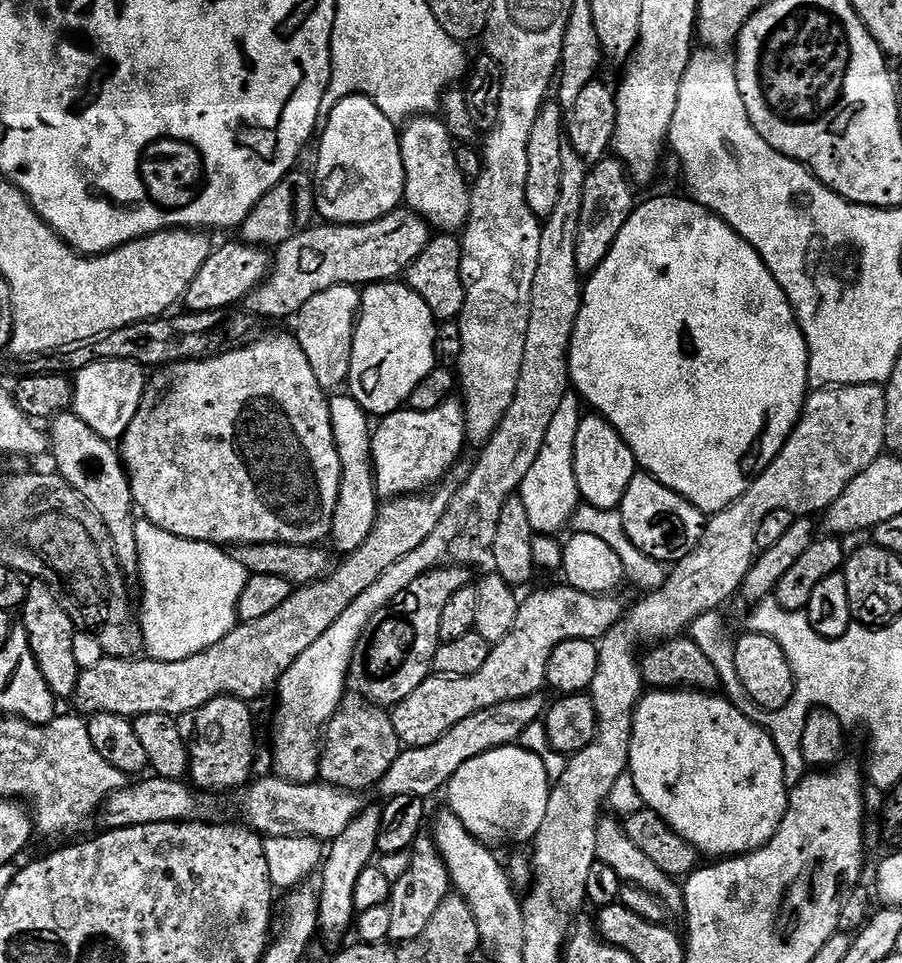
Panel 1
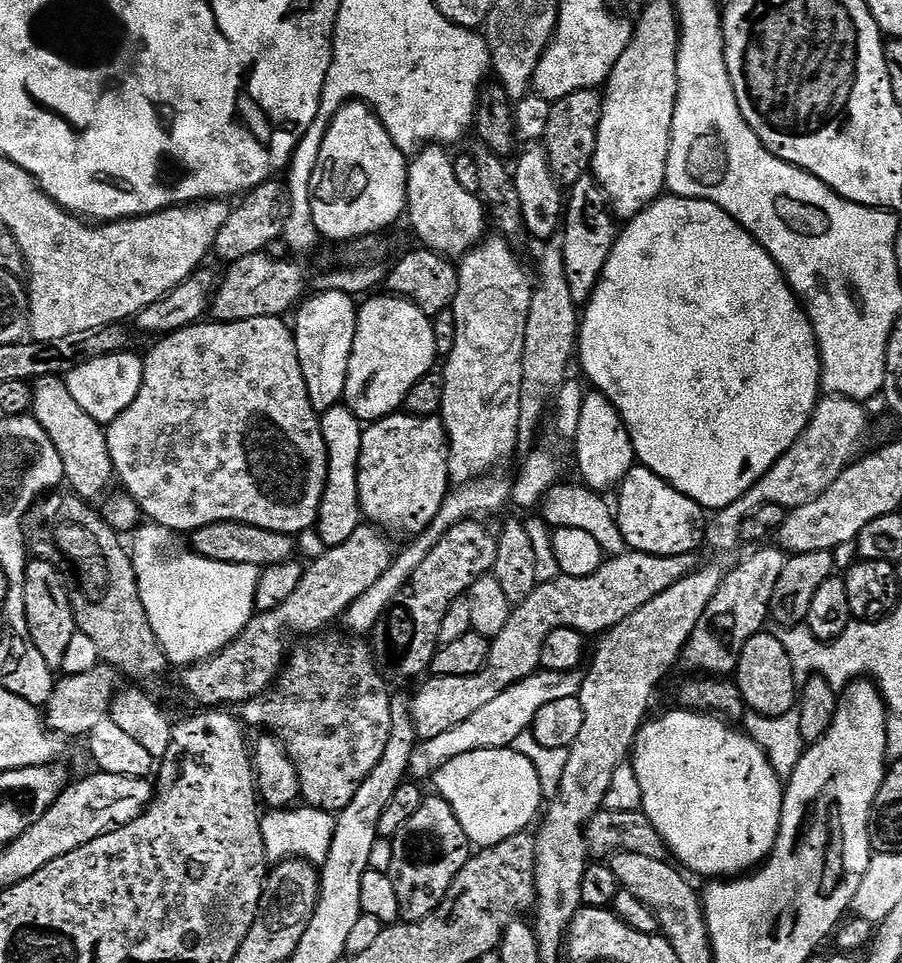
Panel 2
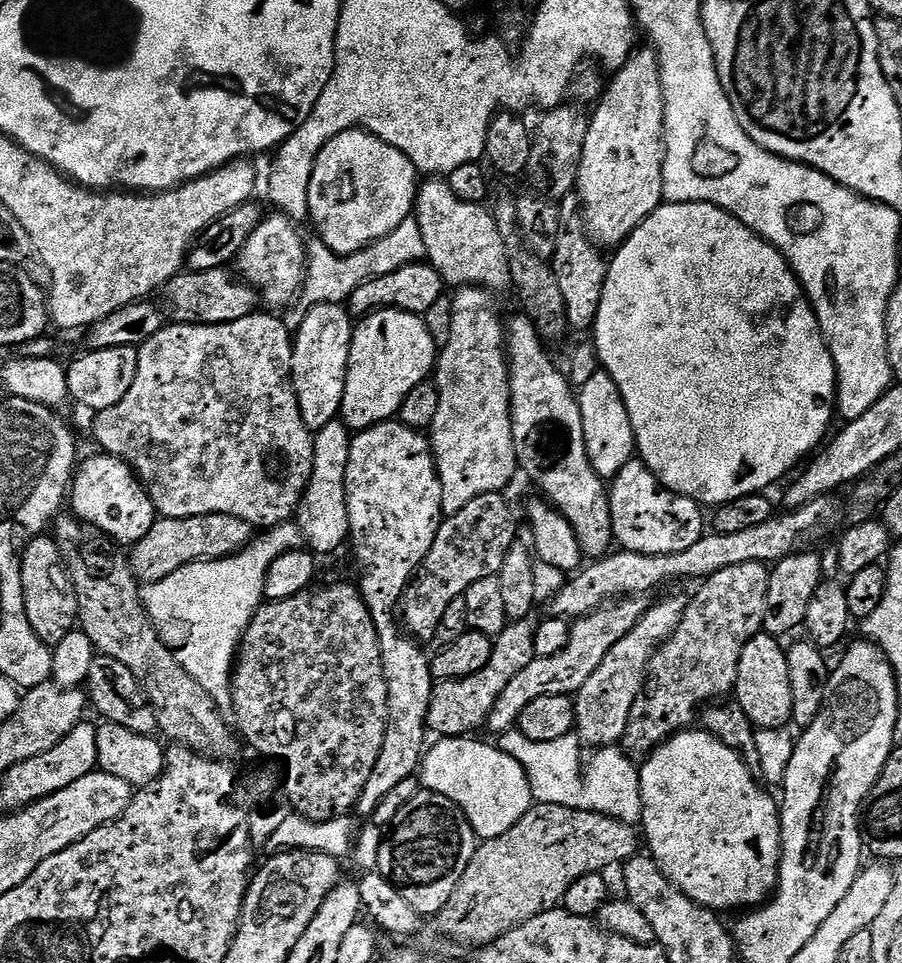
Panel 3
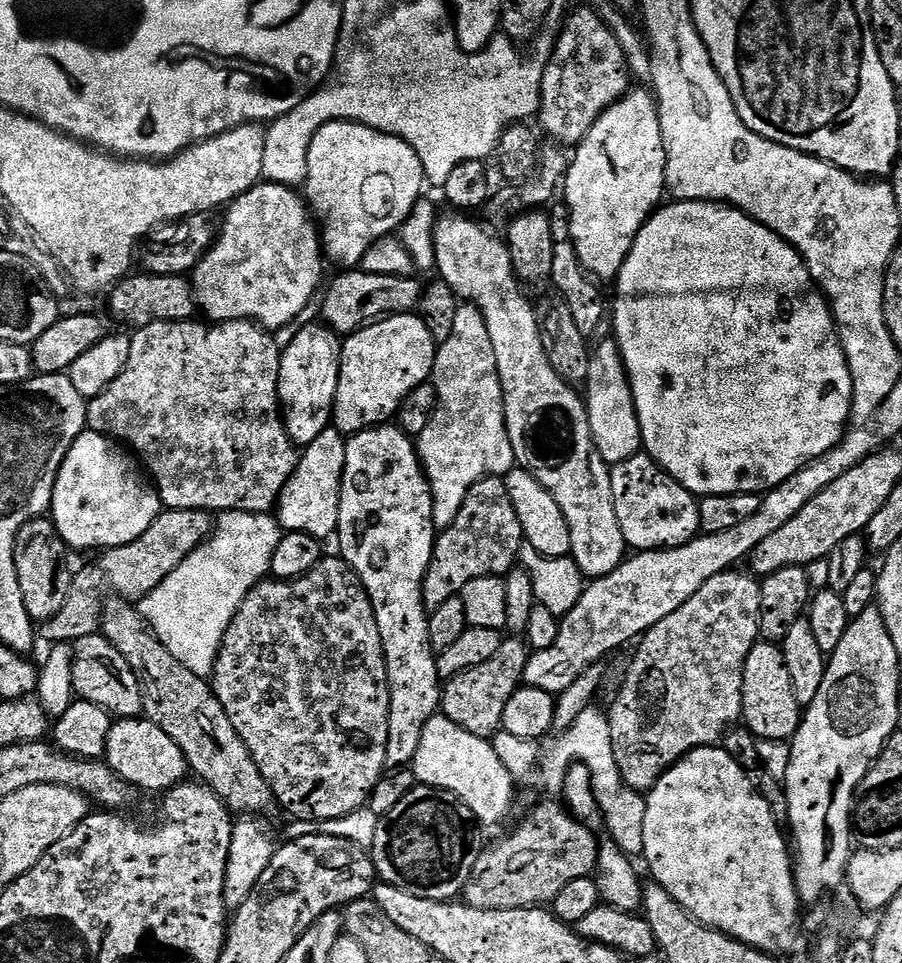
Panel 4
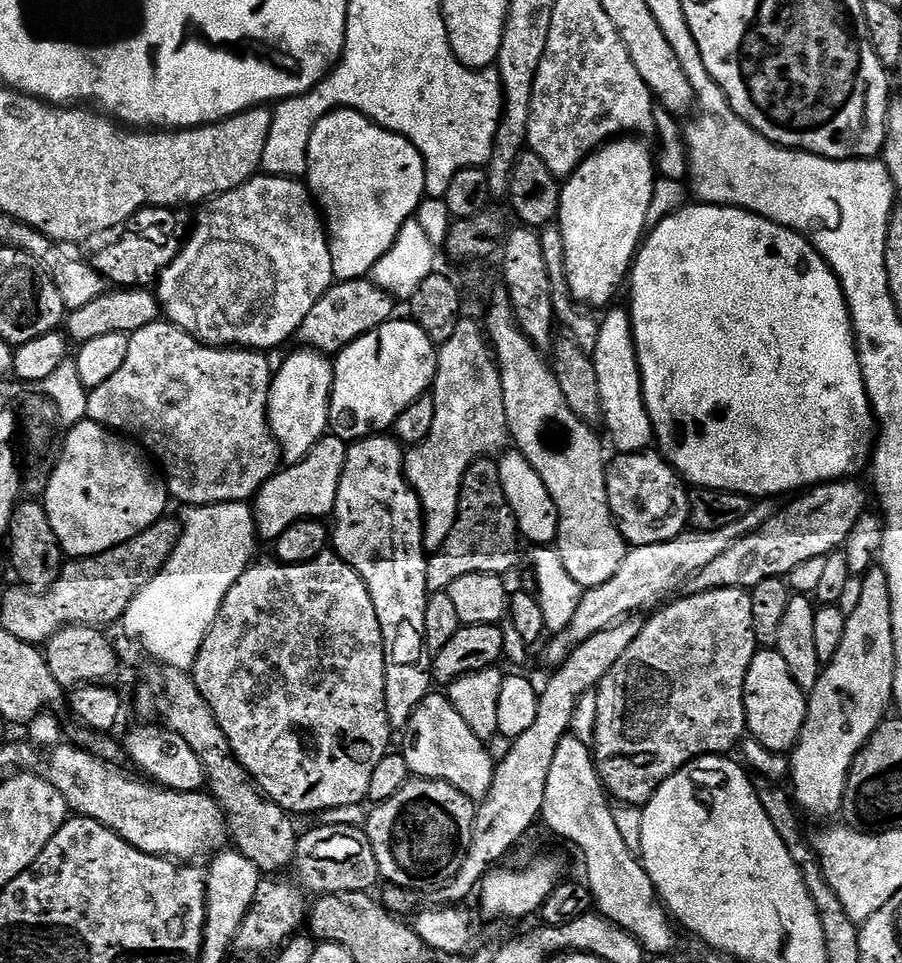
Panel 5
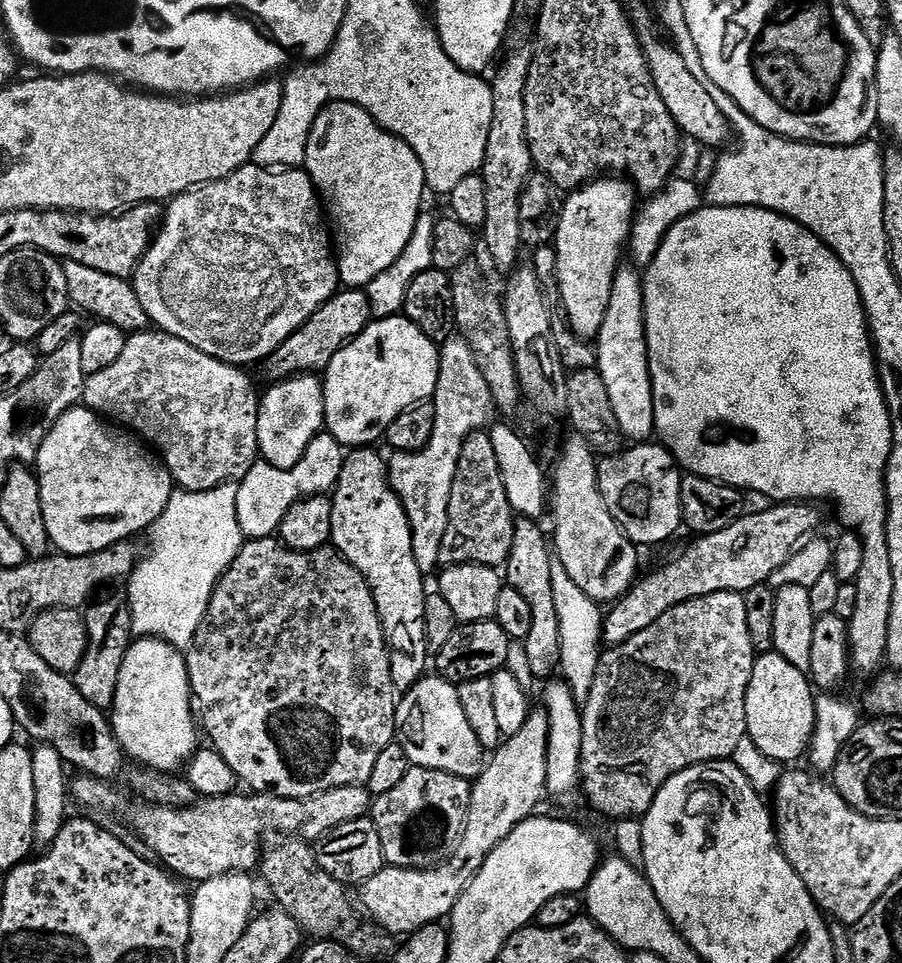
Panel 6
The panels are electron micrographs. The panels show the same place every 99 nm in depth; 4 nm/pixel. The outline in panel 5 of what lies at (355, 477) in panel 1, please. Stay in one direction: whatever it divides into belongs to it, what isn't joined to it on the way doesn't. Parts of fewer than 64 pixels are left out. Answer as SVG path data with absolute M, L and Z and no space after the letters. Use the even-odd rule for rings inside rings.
M326 434L312 447L308 457L296 464L281 467L260 487L254 497L254 515L256 531L261 541L276 541L299 520L323 521L335 513L338 482L342 478L348 450L349 445L345 441Z

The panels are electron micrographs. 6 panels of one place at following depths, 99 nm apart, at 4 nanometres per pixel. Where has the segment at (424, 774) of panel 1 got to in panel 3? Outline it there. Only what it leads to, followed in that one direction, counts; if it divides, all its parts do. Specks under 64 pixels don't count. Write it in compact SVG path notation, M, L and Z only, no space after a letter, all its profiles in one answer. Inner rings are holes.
M628 594L623 598L613 599L607 604L601 604L588 615L579 617L572 624L570 642L566 650L553 656L537 656L530 662L530 666L514 674L502 698L498 698L494 710L488 715L487 731L490 730L493 734L513 731L517 727L522 710L526 710L526 706L530 706L534 698L544 698L550 694L559 696L575 694L586 682L586 678L590 678L590 674L598 670L602 658L610 654L610 646L614 646L621 638L626 638L626 634L630 634L630 630L638 626L638 622L650 607L649 601L644 600L647 599L643 595Z

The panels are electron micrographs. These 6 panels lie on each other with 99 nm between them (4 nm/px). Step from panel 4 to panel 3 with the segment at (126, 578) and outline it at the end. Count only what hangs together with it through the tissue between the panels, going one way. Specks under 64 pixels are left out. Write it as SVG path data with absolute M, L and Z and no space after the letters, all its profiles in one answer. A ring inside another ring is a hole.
M198 514L192 518L170 518L169 516L157 518L154 526L150 526L150 534L146 534L146 538L131 545L132 572L137 581L145 585L156 584L188 564L196 564L199 560L221 560L223 556L232 556L236 552L241 552L247 544L252 543L253 539L253 525L247 524L242 518L234 518L234 514Z

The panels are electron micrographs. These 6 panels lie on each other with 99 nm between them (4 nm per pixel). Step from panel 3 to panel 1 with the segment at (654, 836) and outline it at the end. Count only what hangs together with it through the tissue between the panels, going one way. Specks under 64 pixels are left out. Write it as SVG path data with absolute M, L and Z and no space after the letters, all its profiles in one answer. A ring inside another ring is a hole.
M648 690L640 697L640 705L636 708L634 722L632 723L632 741L630 742L630 758L628 759L628 772L634 778L634 786L638 786L638 794L642 794L642 802L650 810L663 818L686 842L690 842L697 853L704 852L708 858L735 858L747 856L750 852L757 852L765 844L769 844L774 834L780 828L784 815L788 809L790 785L784 777L784 763L765 728L759 728L754 721L746 718L745 714L736 710L734 706L720 694L694 692L691 690Z

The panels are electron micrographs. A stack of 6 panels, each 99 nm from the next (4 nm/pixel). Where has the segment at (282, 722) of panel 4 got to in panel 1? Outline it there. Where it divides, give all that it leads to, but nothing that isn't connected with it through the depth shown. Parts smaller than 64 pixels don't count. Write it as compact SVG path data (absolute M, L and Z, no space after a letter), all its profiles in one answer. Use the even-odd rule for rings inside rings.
M360 698L349 699L337 709L324 729L320 780L333 788L342 788L353 794L363 793L363 788L375 789L380 779L400 757L402 745L394 730L391 715L383 707Z

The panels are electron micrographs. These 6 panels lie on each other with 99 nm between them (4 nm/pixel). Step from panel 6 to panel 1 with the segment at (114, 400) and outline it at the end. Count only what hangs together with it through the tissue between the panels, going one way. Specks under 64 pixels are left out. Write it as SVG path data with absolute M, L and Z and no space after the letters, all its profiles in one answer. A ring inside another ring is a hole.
M295 335L262 336L255 342L249 342L238 348L229 348L227 352L203 360L190 360L175 365L173 372L176 373L173 374L172 380L176 383L176 393L172 396L172 405L152 413L148 413L148 410L140 411L134 422L130 422L128 433L119 441L118 451L124 461L128 478L132 482L132 503L138 509L139 515L178 538L201 540L217 546L229 546L228 544L316 546L331 537L335 511L338 510L342 462L338 458L338 446L334 442L334 430L330 422L329 393L325 392L322 386L318 386L318 378L314 378L314 370L310 370L310 362Z

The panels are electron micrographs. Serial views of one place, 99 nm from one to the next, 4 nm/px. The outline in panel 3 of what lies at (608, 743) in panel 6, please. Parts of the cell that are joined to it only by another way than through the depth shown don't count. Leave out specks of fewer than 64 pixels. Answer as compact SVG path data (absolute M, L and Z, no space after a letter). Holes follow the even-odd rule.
M742 562L742 566L718 570L697 587L701 588L693 600L687 601L678 630L648 664L644 688L634 702L634 710L630 710L630 722L624 731L622 747L629 756L651 756L665 740L691 729L705 706L735 689L742 650L764 627L769 571L767 564Z

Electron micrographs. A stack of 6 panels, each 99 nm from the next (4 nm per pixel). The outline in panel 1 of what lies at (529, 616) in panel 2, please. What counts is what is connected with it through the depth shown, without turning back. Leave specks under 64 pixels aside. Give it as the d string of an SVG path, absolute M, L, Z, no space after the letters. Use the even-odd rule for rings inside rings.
M567 586L525 595L520 602L514 630L510 630L502 642L492 645L490 658L486 658L486 666L482 666L478 674L427 676L410 698L394 705L390 715L401 745L425 748L438 742L446 730L454 730L458 722L482 710L490 710L490 706L543 693L548 682L550 654L567 640L600 641L626 611L625 605L620 605L616 598L612 594L595 596Z

